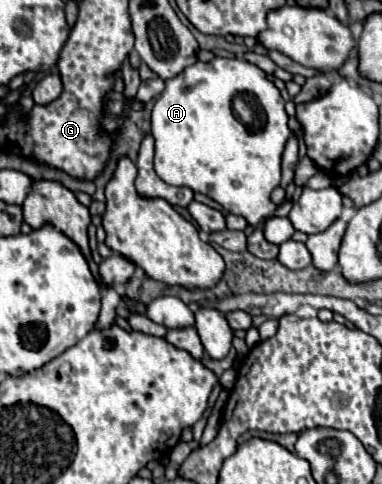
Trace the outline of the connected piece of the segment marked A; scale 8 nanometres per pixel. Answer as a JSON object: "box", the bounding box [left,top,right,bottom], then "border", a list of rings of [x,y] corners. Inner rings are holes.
{"box":[151,57,291,225],"border":[[[215,57],[213,61],[197,61],[195,65],[183,69],[179,75],[165,81],[165,91],[153,105],[151,111],[151,135],[155,137],[155,171],[157,175],[175,187],[189,187],[199,191],[213,201],[217,201],[225,211],[241,215],[249,225],[259,225],[265,217],[273,215],[277,205],[271,203],[271,191],[281,181],[281,153],[291,135],[287,127],[285,101],[281,99],[279,89],[265,77],[265,73],[245,61],[245,59],[227,59]],[[249,93],[257,99],[265,121],[261,129],[245,125],[233,111],[233,97]]]}

